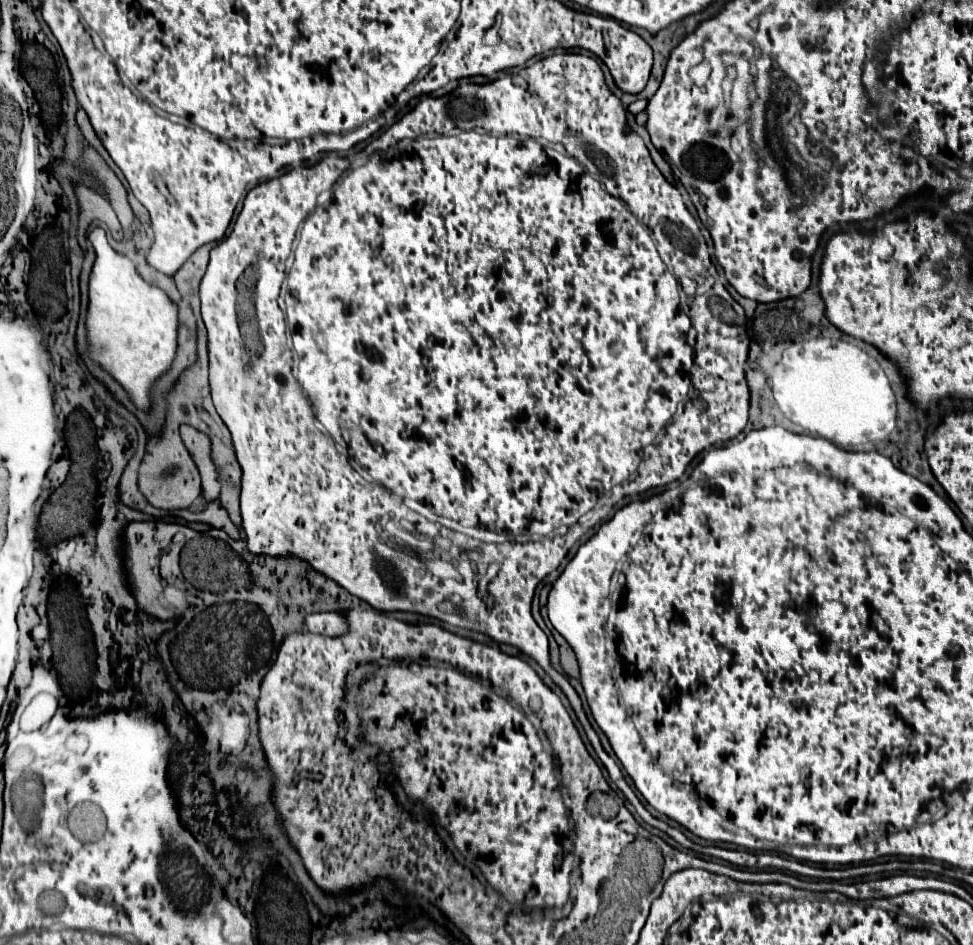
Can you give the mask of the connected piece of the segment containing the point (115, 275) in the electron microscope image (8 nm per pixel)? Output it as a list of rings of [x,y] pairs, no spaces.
[[[95,228],[89,236],[97,260],[89,278],[89,316],[87,316],[87,328],[89,328],[89,342],[91,342],[91,358],[105,366],[119,382],[121,386],[133,396],[137,408],[147,410],[149,408],[149,388],[153,380],[165,372],[175,356],[175,344],[177,344],[177,306],[165,296],[165,292],[157,286],[147,284],[135,270],[133,262],[121,254],[117,254],[109,242],[107,234],[101,228]]]

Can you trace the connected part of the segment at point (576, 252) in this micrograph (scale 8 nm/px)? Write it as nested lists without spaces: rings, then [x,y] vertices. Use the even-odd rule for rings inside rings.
[[[573,52],[553,54],[553,56],[547,56],[547,58],[543,58],[543,60],[537,60],[537,62],[535,62],[535,64],[531,64],[531,66],[521,68],[518,72],[507,73],[501,76],[501,78],[493,80],[493,82],[487,82],[487,84],[471,84],[471,82],[463,82],[463,84],[459,84],[453,92],[449,92],[449,94],[445,94],[445,96],[439,96],[439,98],[429,98],[429,96],[427,96],[427,98],[423,98],[423,100],[421,100],[421,102],[419,102],[419,104],[417,104],[417,106],[415,106],[409,114],[405,114],[399,122],[395,122],[389,130],[385,130],[379,138],[375,138],[375,140],[373,140],[373,142],[371,142],[371,144],[369,144],[362,151],[351,152],[348,156],[342,158],[341,156],[325,156],[325,158],[323,158],[321,162],[317,162],[315,166],[307,166],[307,168],[305,168],[305,166],[299,166],[299,168],[293,168],[291,172],[287,172],[287,174],[283,174],[283,176],[279,176],[279,178],[273,178],[273,180],[269,180],[269,182],[263,182],[263,184],[255,186],[255,188],[247,194],[247,198],[245,198],[243,210],[239,212],[239,216],[237,216],[237,220],[235,220],[235,226],[233,226],[231,236],[227,236],[225,240],[221,240],[221,242],[219,242],[219,244],[211,250],[211,262],[209,262],[207,274],[205,274],[205,276],[203,276],[203,280],[201,280],[201,290],[199,290],[199,296],[201,296],[201,314],[203,314],[203,322],[205,322],[205,326],[207,326],[209,384],[211,396],[213,402],[215,402],[215,408],[217,408],[219,416],[223,418],[223,422],[227,424],[227,428],[231,430],[233,444],[235,444],[235,452],[237,452],[237,460],[239,460],[239,464],[241,464],[241,468],[243,468],[241,514],[243,514],[243,534],[245,534],[245,538],[247,538],[249,550],[251,550],[251,552],[255,552],[255,554],[271,554],[271,556],[287,556],[287,554],[299,556],[299,558],[307,560],[307,562],[309,562],[309,564],[311,564],[317,572],[325,574],[327,578],[331,578],[331,580],[335,580],[337,584],[345,586],[345,590],[349,590],[353,596],[357,596],[357,598],[361,598],[361,600],[369,602],[369,604],[371,604],[373,608],[377,608],[377,610],[385,610],[385,612],[415,612],[415,614],[431,616],[431,618],[437,618],[437,620],[449,622],[449,624],[453,624],[453,626],[461,626],[461,628],[469,628],[469,630],[483,632],[483,634],[491,636],[493,640],[503,642],[503,644],[511,644],[511,646],[519,648],[523,654],[531,656],[531,658],[533,658],[533,660],[535,660],[535,662],[537,662],[537,664],[539,664],[539,666],[541,666],[541,668],[543,668],[543,670],[551,676],[551,680],[553,680],[553,682],[555,682],[555,684],[563,690],[563,694],[567,696],[567,700],[569,700],[569,704],[571,704],[571,708],[573,708],[573,712],[575,712],[577,720],[581,722],[581,726],[583,726],[583,730],[585,730],[585,734],[587,734],[589,742],[593,744],[593,748],[595,748],[595,752],[597,752],[599,760],[601,760],[601,762],[603,762],[603,766],[607,768],[609,778],[617,784],[617,788],[621,788],[621,792],[625,794],[625,798],[627,798],[627,800],[635,806],[637,814],[639,814],[639,816],[641,816],[647,824],[651,824],[651,826],[659,828],[661,832],[665,832],[667,836],[671,836],[675,842],[679,842],[681,846],[685,846],[685,848],[689,848],[689,850],[695,850],[695,852],[699,852],[699,854],[707,854],[707,856],[717,856],[717,858],[721,858],[721,860],[729,860],[729,864],[735,864],[735,866],[741,866],[741,868],[755,868],[755,870],[783,870],[783,872],[791,872],[791,874],[799,874],[799,876],[809,876],[809,878],[819,878],[819,880],[847,880],[847,878],[859,878],[859,876],[881,874],[881,872],[919,872],[919,870],[923,870],[923,872],[925,872],[925,870],[929,870],[929,874],[935,874],[935,876],[949,876],[947,868],[945,868],[945,866],[941,866],[941,864],[935,864],[935,862],[900,862],[898,860],[894,860],[887,863],[849,866],[849,868],[823,868],[823,866],[805,864],[805,862],[799,862],[799,860],[793,860],[793,858],[781,858],[781,856],[775,856],[775,854],[753,854],[753,852],[747,852],[747,850],[725,850],[725,848],[717,848],[717,846],[699,846],[699,844],[691,842],[691,840],[689,840],[689,838],[687,838],[681,830],[671,828],[669,824],[665,824],[665,822],[661,822],[661,820],[653,818],[653,816],[645,810],[645,806],[641,804],[641,800],[635,796],[635,792],[633,792],[633,790],[629,788],[629,784],[625,782],[625,778],[623,778],[623,774],[621,774],[621,770],[619,770],[617,762],[615,762],[615,760],[613,760],[613,758],[611,758],[611,756],[603,750],[603,746],[601,746],[601,742],[599,742],[597,732],[591,728],[591,724],[589,724],[589,720],[587,720],[587,716],[585,716],[585,712],[583,712],[583,706],[581,706],[581,700],[579,700],[577,692],[573,690],[573,686],[569,684],[569,680],[567,680],[563,674],[555,672],[555,670],[551,668],[551,664],[549,664],[549,644],[547,644],[547,636],[545,636],[545,632],[537,626],[537,622],[535,622],[535,620],[533,620],[533,616],[531,616],[531,600],[533,600],[535,588],[537,588],[537,584],[539,584],[539,582],[541,582],[541,580],[543,580],[549,572],[553,572],[553,570],[557,570],[557,568],[559,568],[559,564],[561,564],[561,562],[563,562],[563,558],[567,556],[569,548],[571,548],[571,546],[573,546],[573,544],[575,544],[575,542],[577,542],[577,540],[579,540],[579,538],[581,538],[581,536],[583,536],[589,528],[593,528],[599,520],[607,518],[607,514],[609,514],[607,510],[613,506],[613,498],[611,498],[611,494],[613,494],[615,486],[617,486],[617,496],[621,498],[621,496],[639,494],[639,492],[645,492],[645,490],[649,490],[649,488],[657,488],[657,486],[669,484],[669,482],[677,480],[677,478],[685,472],[687,464],[689,464],[689,462],[691,462],[691,460],[693,460],[693,458],[695,458],[701,450],[705,450],[705,448],[709,448],[709,446],[713,446],[713,444],[717,444],[717,442],[727,442],[727,440],[735,438],[735,436],[737,436],[737,434],[745,428],[745,424],[747,424],[747,414],[749,414],[749,390],[747,390],[747,382],[745,382],[745,372],[743,372],[743,366],[745,366],[745,360],[747,360],[749,342],[741,336],[741,334],[743,334],[743,326],[741,326],[741,324],[727,324],[727,322],[723,322],[721,318],[717,318],[717,316],[711,312],[711,308],[709,308],[709,298],[711,298],[711,296],[723,298],[723,300],[725,300],[725,302],[729,302],[729,306],[737,312],[737,316],[743,316],[743,308],[741,308],[741,306],[739,306],[739,304],[731,298],[731,296],[727,296],[727,294],[725,294],[725,288],[713,288],[713,286],[709,284],[709,288],[705,288],[705,290],[703,290],[705,278],[707,278],[709,274],[713,274],[713,272],[709,272],[709,270],[715,270],[715,266],[713,266],[713,262],[711,262],[709,246],[707,246],[705,238],[701,236],[701,228],[699,228],[697,220],[695,220],[695,218],[689,214],[689,210],[685,208],[683,198],[681,198],[681,192],[665,180],[665,176],[659,172],[659,168],[657,168],[657,166],[655,166],[655,162],[651,160],[651,154],[649,154],[649,150],[647,150],[647,146],[645,146],[643,138],[641,138],[637,132],[633,132],[633,130],[629,128],[629,122],[627,122],[627,110],[625,110],[623,102],[621,102],[621,100],[619,100],[619,98],[617,98],[617,96],[609,90],[609,86],[605,84],[605,74],[603,74],[601,66],[597,64],[597,60],[595,60],[593,56],[587,56],[587,54],[573,54]],[[511,134],[519,134],[521,138],[535,138],[535,140],[519,140],[519,138],[513,138]],[[335,180],[339,180],[339,184],[337,184],[337,188],[333,190],[331,198],[329,198],[327,202],[323,202],[321,206],[317,206],[317,208],[315,208],[315,204],[317,204],[317,194],[319,194],[319,192],[323,192],[323,190],[327,190],[327,188],[331,188],[331,186],[335,184]],[[299,220],[305,220],[305,226],[303,226],[303,230],[301,230],[301,238],[299,238],[299,243],[295,249],[295,260],[291,268],[291,272],[289,272],[289,294],[287,294],[287,318],[289,318],[289,320],[287,320],[287,322],[289,322],[289,328],[291,328],[291,336],[293,336],[293,344],[295,344],[295,354],[299,356],[299,374],[297,374],[297,376],[299,376],[299,382],[303,384],[303,388],[305,388],[305,392],[307,392],[307,396],[309,396],[309,400],[311,400],[311,404],[313,404],[313,410],[309,408],[309,400],[305,400],[305,392],[301,392],[301,384],[297,384],[298,380],[295,376],[293,376],[293,368],[291,368],[291,364],[293,364],[293,351],[290,350],[287,343],[286,318],[285,314],[281,312],[279,304],[277,304],[279,290],[281,290],[281,282],[283,282],[283,274],[285,274],[285,260],[287,260],[287,256],[294,251],[294,240],[296,234],[298,233],[297,229],[299,226]],[[689,319],[691,320],[693,328],[697,330],[697,344],[695,344],[695,350],[687,344],[687,332],[689,332],[689,328],[691,328]],[[691,366],[693,366],[693,384],[689,386],[689,372],[691,372]],[[313,412],[315,412],[315,416],[321,420],[321,424],[323,424],[324,427],[324,434],[323,432],[319,432],[319,430],[317,430]],[[445,527],[453,531],[459,531],[471,538],[481,541],[481,548],[479,548],[479,546],[475,546],[475,550],[481,550],[481,560],[479,560],[479,558],[477,558],[477,560],[473,558],[473,580],[471,580],[473,584],[469,584],[469,588],[465,588],[467,592],[463,592],[463,590],[461,590],[461,592],[453,592],[453,588],[445,588],[445,584],[443,584],[439,578],[435,578],[429,570],[425,570],[425,564],[423,564],[419,558],[415,558],[413,554],[407,554],[407,552],[403,551],[405,550],[406,545],[407,547],[410,547],[412,551],[420,549],[431,550],[434,548],[435,543],[438,543],[438,550],[446,550],[446,552],[450,551],[453,547],[452,542],[448,538],[441,537],[440,533],[441,529],[443,530]],[[489,564],[499,564],[499,572],[497,572],[497,576],[495,576],[493,580],[487,580],[487,568],[489,568]]]

